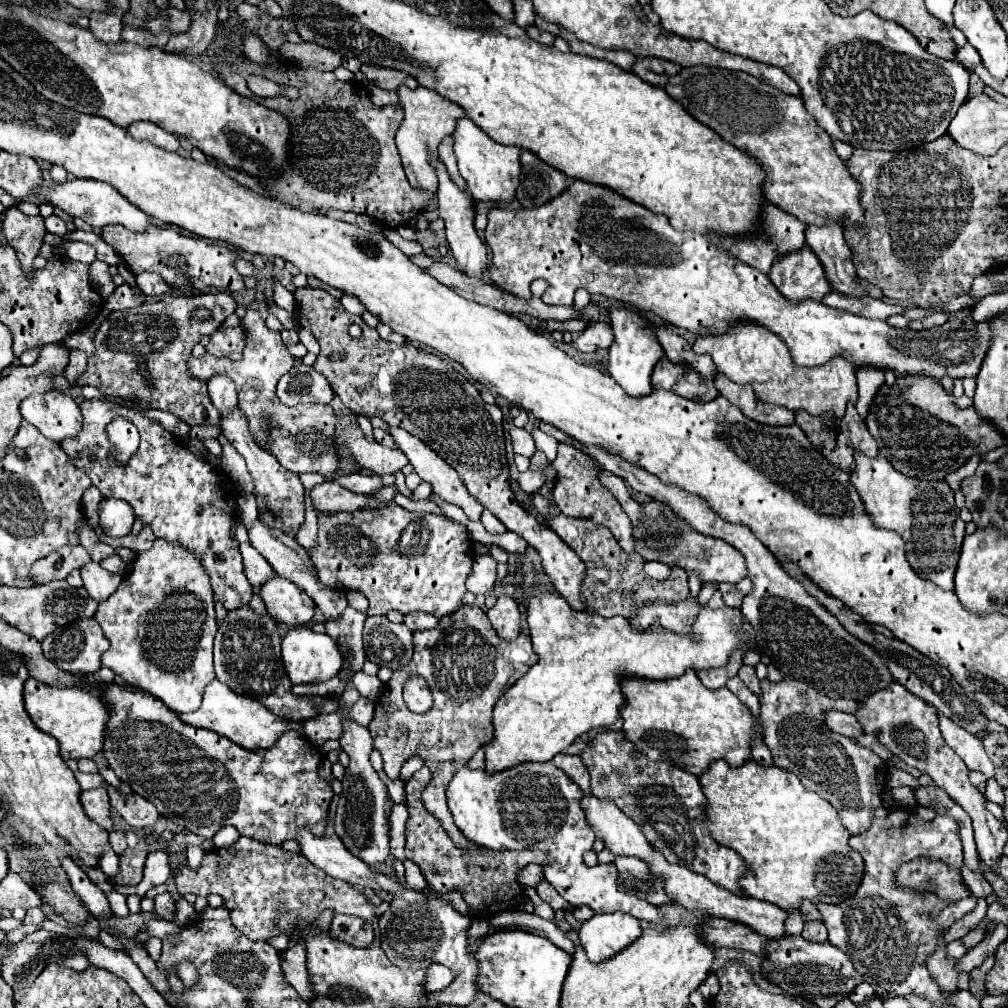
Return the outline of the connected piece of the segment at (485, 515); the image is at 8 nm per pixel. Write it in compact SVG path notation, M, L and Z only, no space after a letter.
M488 510L482 512L481 523L490 534L501 534L506 531L506 527L495 516L492 516Z

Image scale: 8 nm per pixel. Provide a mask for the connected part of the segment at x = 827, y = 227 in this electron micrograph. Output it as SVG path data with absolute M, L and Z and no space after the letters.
M826 220L822 226L806 226L806 244L820 258L826 278L836 292L848 296L866 296L866 290L856 284L852 252L844 242L842 224L836 220Z

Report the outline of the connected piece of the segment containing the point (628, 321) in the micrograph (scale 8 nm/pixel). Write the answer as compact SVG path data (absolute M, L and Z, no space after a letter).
M614 308L612 310L612 328L614 328L614 342L608 348L608 362L606 362L606 370L608 374L630 394L630 396L640 396L640 394L650 394L652 392L652 384L650 384L650 376L654 370L654 364L664 356L664 350L660 350L660 346L656 344L656 338L652 338L652 334L648 334L648 330L644 330L644 322L648 322L646 318L638 316L632 310L624 310L624 308Z

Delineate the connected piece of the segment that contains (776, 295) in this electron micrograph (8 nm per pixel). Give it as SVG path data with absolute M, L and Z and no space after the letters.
M574 180L574 184L570 184L560 196L538 208L522 208L516 204L494 206L488 212L486 244L492 248L492 282L520 298L532 298L530 284L538 278L544 278L548 282L548 288L542 294L544 304L572 306L574 292L584 286L590 294L604 294L614 300L628 302L638 310L654 312L662 320L698 334L704 330L710 334L722 334L734 320L754 320L778 334L790 348L794 362L800 366L820 366L842 354L848 360L854 360L856 366L868 364L878 368L892 368L896 374L928 374L940 380L946 370L950 378L974 378L990 342L988 324L976 324L972 314L954 312L948 314L948 322L944 326L914 332L894 330L882 320L866 320L816 300L790 302L778 292L766 274L748 264L742 264L738 258L732 258L722 248L708 242L706 234L678 232L670 226L664 214L656 214L606 186L598 186L586 180Z

